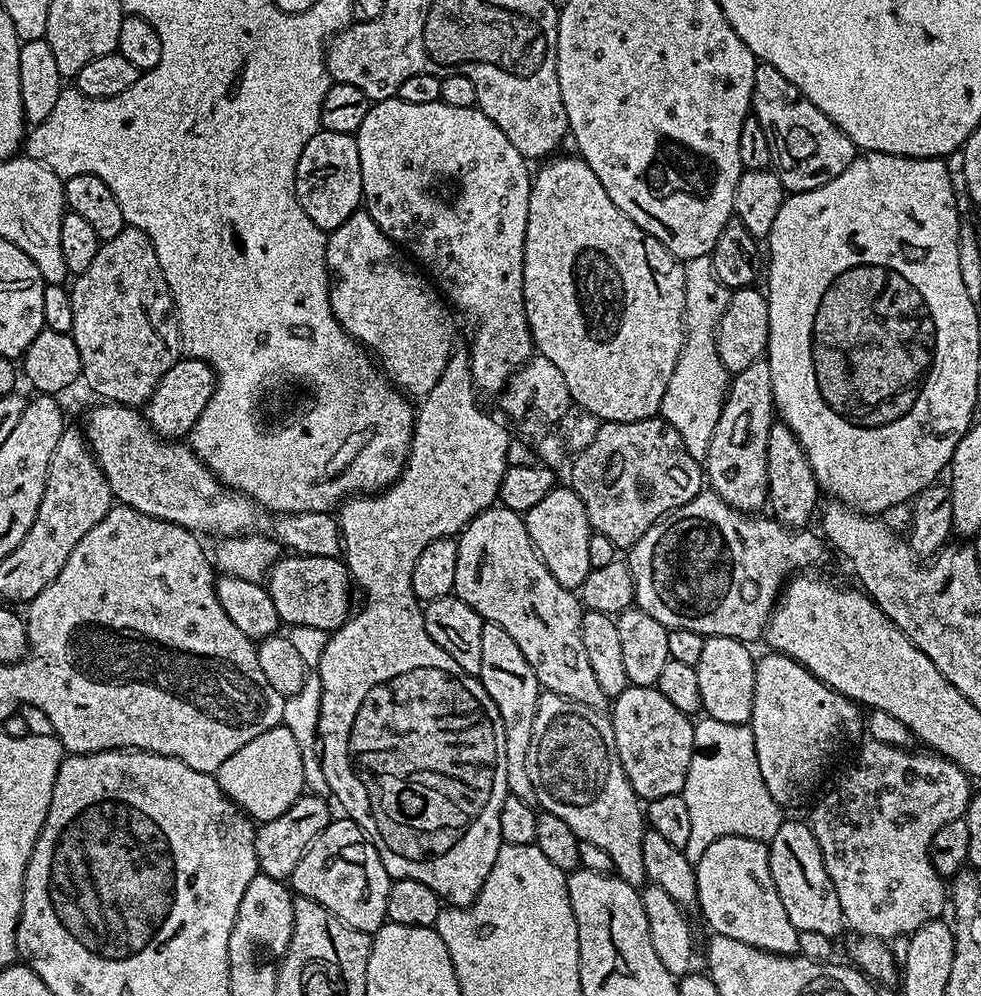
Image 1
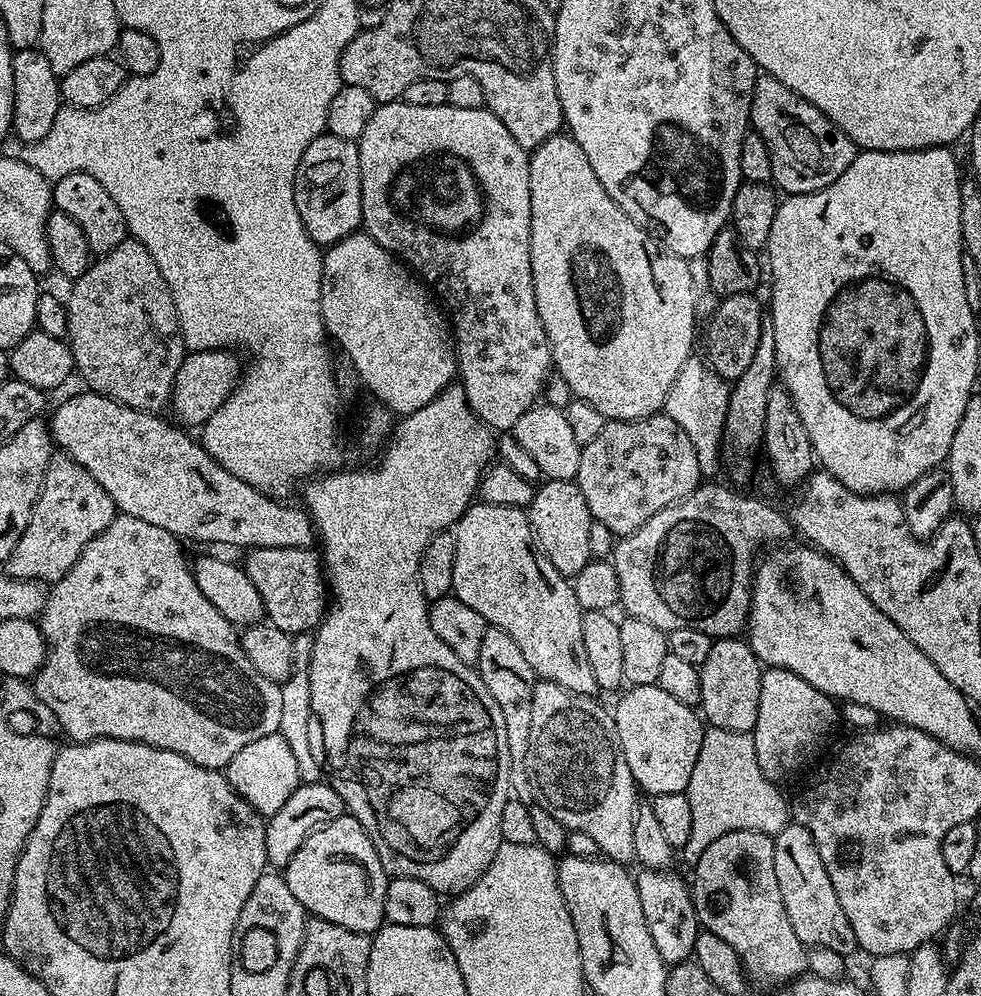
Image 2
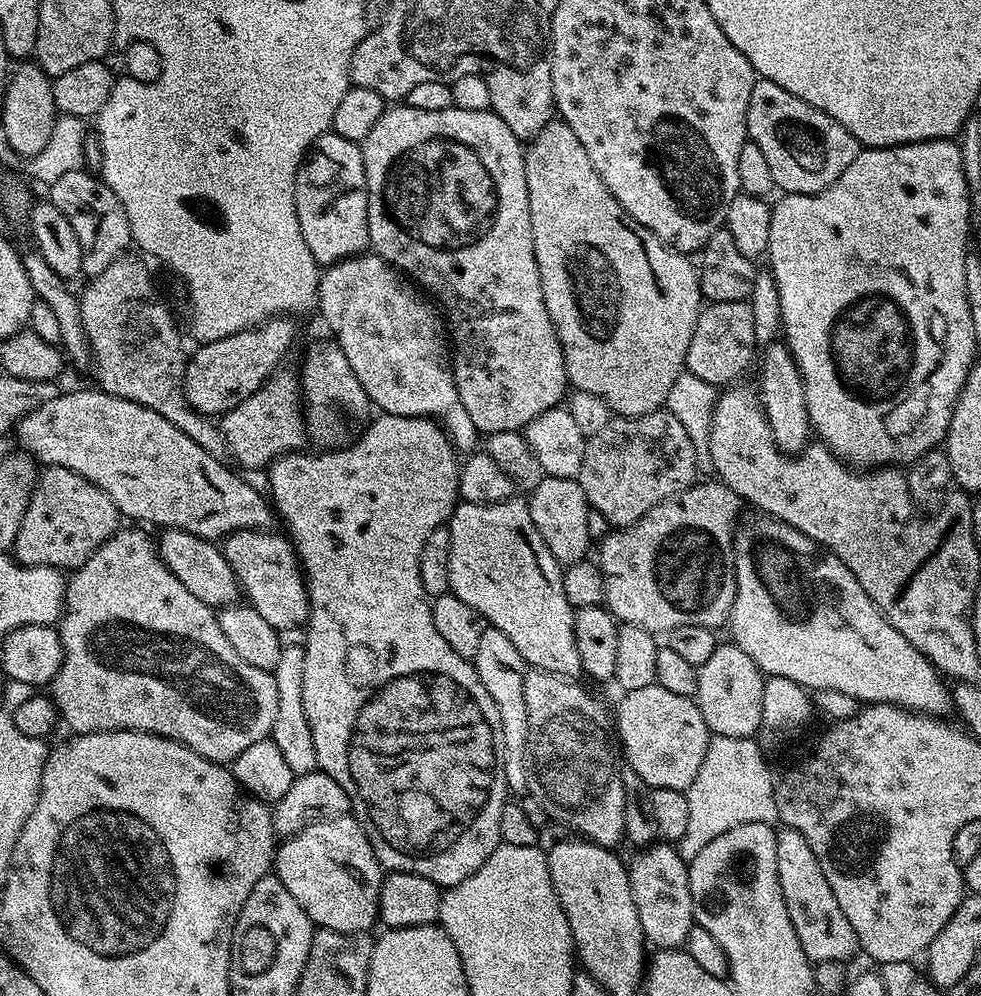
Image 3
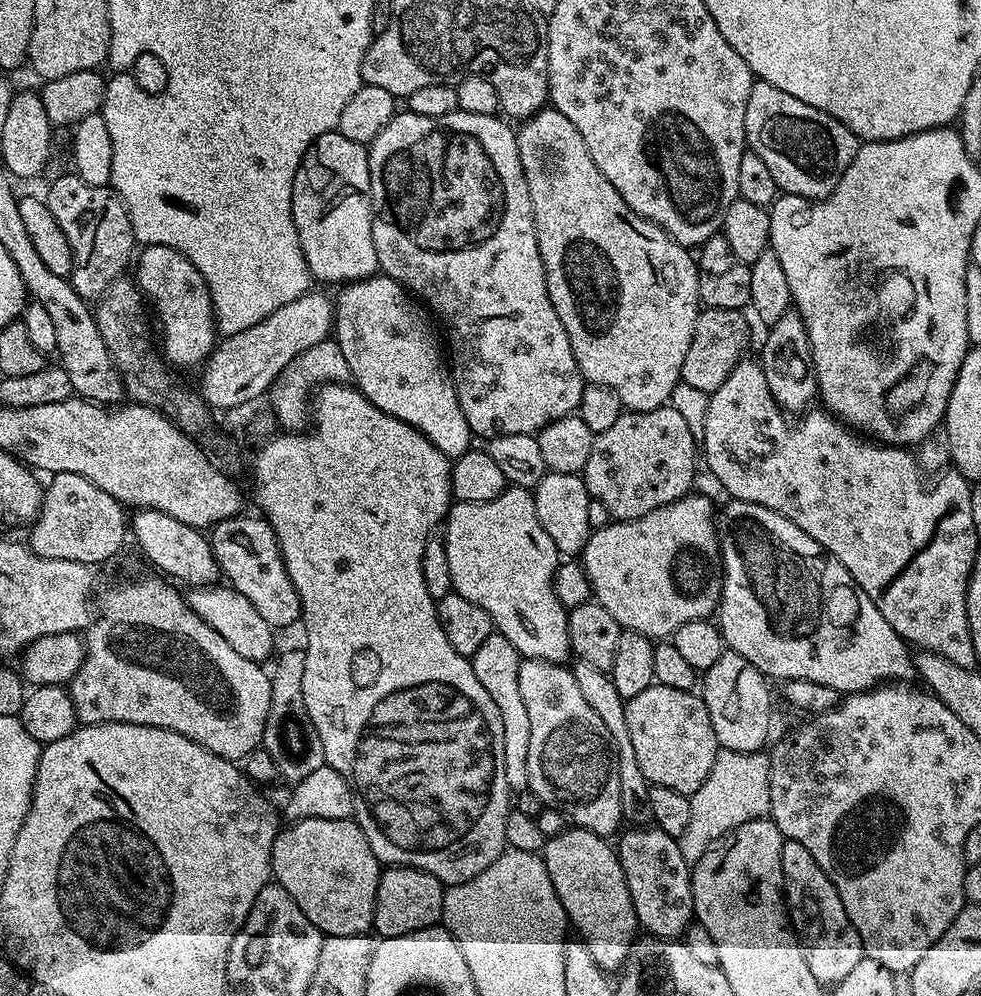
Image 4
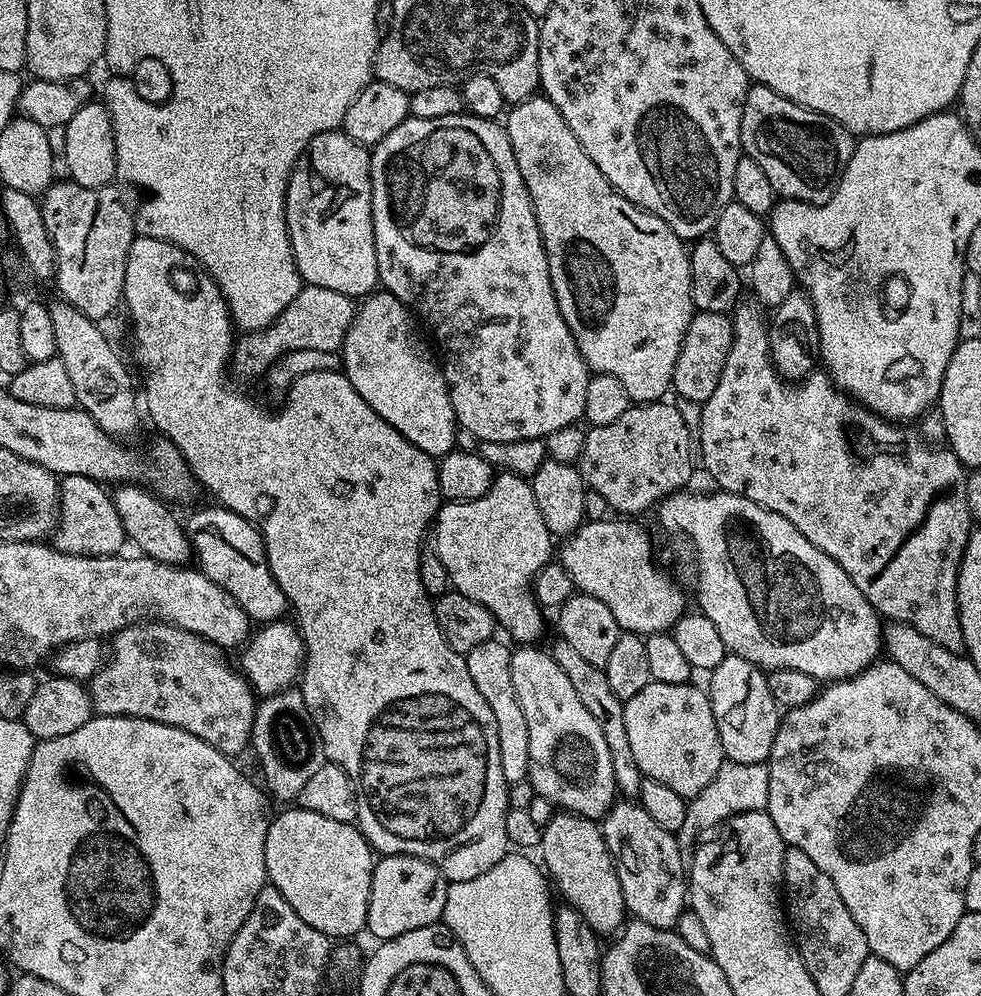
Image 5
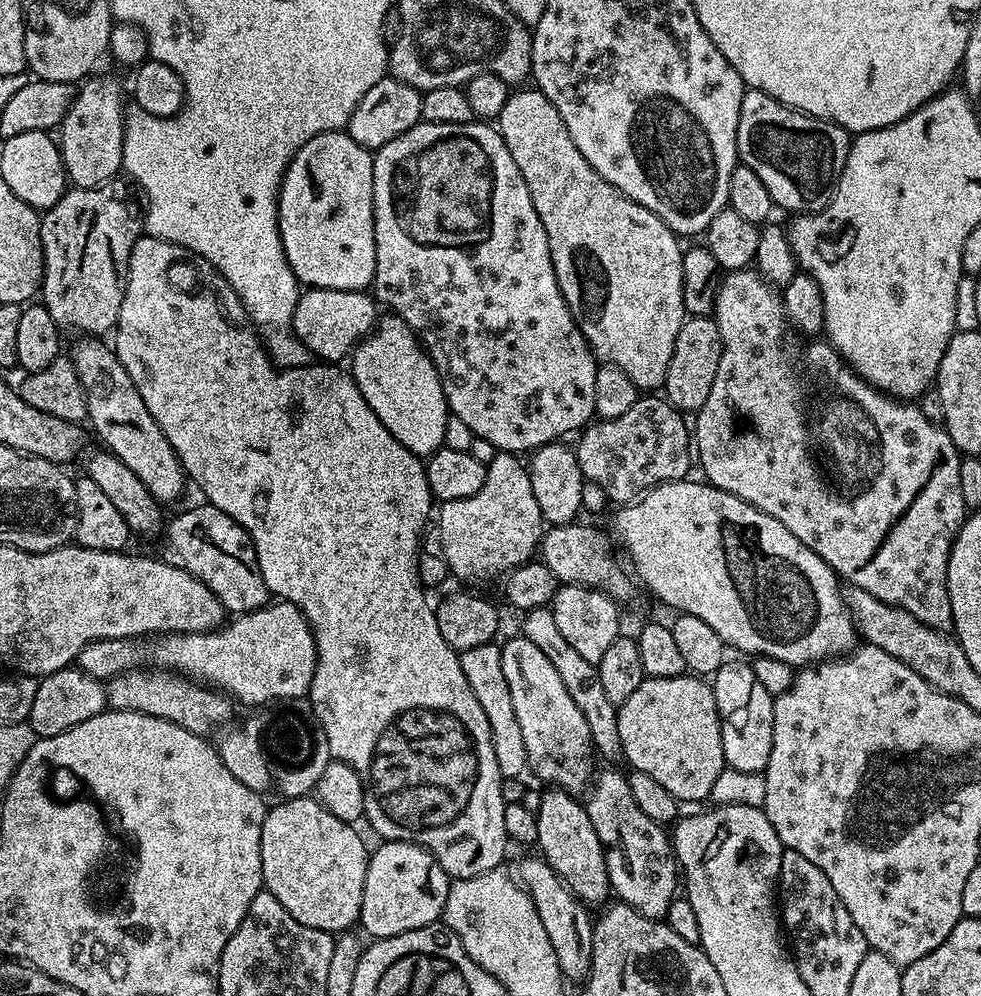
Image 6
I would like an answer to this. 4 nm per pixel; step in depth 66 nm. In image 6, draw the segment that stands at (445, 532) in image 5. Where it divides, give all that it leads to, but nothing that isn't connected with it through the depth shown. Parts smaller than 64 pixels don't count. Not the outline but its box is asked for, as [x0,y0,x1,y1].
[438,451,546,584]

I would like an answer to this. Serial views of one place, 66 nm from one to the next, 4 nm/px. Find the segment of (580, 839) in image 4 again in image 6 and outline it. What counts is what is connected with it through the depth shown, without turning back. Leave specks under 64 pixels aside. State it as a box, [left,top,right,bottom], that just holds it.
[535,787,610,906]

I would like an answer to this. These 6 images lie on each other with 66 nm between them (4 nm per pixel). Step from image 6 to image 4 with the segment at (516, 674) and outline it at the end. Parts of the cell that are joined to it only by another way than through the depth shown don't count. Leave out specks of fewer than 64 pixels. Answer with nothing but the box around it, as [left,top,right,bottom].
[518,659,624,838]

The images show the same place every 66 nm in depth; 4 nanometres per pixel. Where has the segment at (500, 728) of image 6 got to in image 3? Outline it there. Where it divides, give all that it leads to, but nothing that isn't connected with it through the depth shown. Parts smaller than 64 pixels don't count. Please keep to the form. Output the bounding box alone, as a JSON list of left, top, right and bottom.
[475,626,530,798]

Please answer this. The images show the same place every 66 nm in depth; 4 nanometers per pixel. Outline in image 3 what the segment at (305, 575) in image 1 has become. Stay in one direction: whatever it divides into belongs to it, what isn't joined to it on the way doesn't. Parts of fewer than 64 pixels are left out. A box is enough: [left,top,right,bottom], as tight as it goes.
[222,528,310,634]

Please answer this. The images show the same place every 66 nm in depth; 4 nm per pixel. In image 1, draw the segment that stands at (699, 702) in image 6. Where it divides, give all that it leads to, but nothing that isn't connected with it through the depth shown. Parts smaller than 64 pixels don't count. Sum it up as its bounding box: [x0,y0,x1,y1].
[610,686,694,801]

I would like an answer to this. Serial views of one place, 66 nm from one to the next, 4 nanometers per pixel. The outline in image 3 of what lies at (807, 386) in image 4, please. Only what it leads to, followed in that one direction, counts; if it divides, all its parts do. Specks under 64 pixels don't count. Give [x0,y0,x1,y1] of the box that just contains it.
[758,342,813,454]

